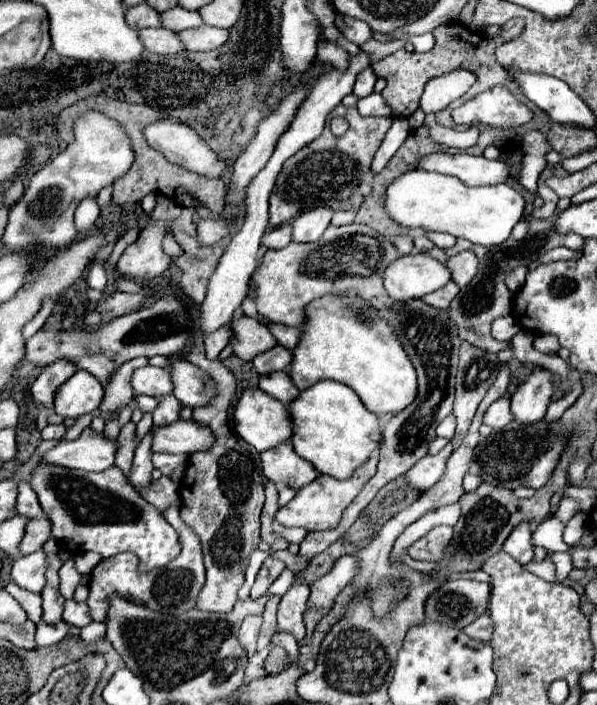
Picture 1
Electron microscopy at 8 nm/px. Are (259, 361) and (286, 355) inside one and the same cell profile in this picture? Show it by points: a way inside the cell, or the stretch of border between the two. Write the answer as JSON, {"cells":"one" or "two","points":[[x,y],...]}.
{"cells":"one","points":[[272,353]]}

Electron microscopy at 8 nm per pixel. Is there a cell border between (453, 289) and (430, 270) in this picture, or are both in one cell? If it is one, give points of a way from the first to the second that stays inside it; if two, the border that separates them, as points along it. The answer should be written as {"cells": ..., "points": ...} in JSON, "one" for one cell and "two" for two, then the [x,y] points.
{"cells":"two","points":[[423,299],[426,294],[431,294],[443,288],[448,282],[453,281]]}

